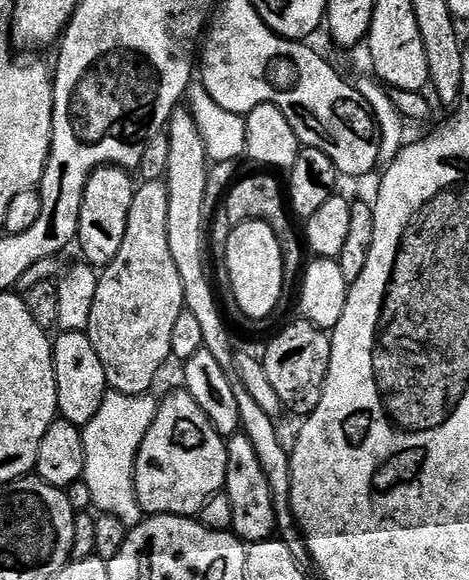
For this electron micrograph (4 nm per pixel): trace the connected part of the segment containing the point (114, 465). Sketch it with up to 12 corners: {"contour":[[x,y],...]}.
{"contour":[[106,391],[81,428],[92,507],[132,530],[152,395]]}

